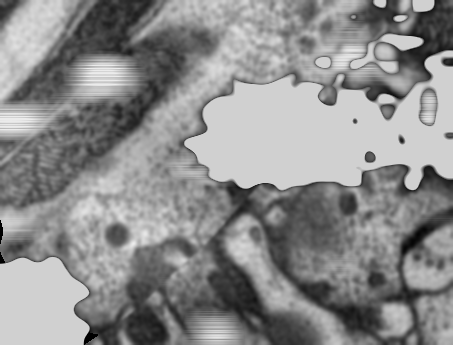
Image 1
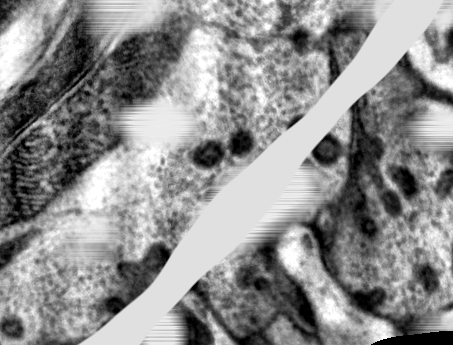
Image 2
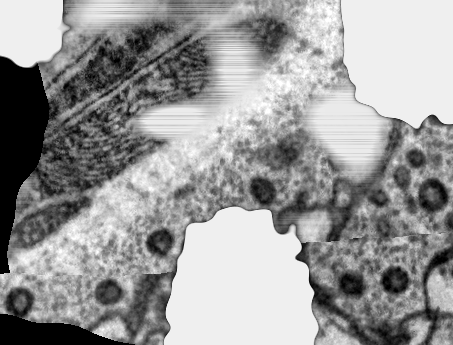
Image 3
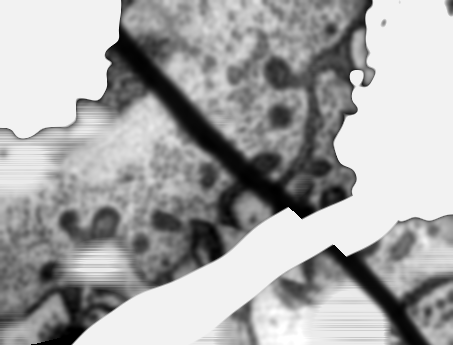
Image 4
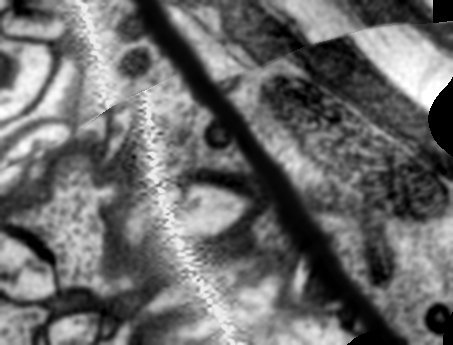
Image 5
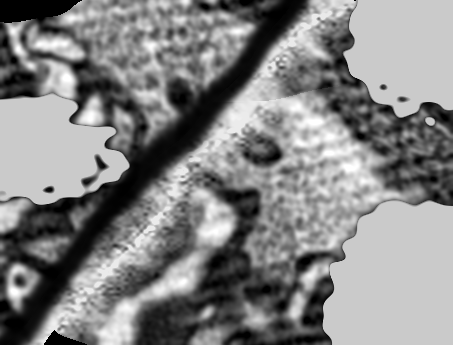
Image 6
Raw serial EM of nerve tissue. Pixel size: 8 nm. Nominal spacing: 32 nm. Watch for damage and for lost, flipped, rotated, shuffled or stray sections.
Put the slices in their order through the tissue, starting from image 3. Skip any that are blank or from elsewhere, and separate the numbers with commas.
3, 4, 2, 1, 6, 5

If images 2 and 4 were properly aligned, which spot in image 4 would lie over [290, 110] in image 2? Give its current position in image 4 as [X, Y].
[256, 146]

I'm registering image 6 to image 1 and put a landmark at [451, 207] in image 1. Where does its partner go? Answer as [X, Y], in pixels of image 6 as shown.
[26, 253]

